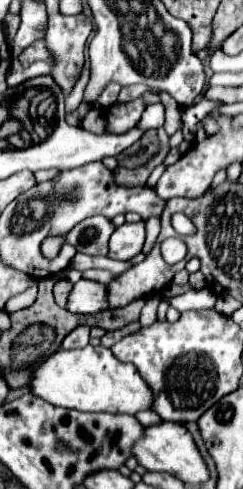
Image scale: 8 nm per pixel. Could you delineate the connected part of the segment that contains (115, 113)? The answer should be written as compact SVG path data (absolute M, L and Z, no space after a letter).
M137 98L133 102L127 102L127 104L121 104L121 102L115 102L107 112L107 122L109 122L109 133L121 134L131 130L139 118L141 118L141 112L143 112L143 102Z

